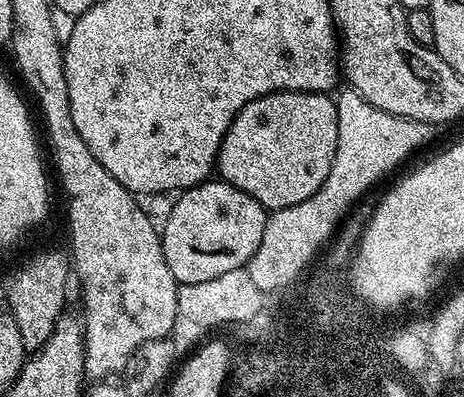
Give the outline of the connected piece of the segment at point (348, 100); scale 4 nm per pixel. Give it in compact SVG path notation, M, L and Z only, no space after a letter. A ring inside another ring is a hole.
M352 90L336 100L336 109L338 150L330 174L326 174L326 182L322 182L306 202L286 206L271 215L268 234L246 266L255 286L264 294L290 287L301 275L300 280L332 240L349 209L372 188L371 184L382 179L391 168L398 167L411 152L418 151L434 132L433 125L427 120L395 116L374 107Z

